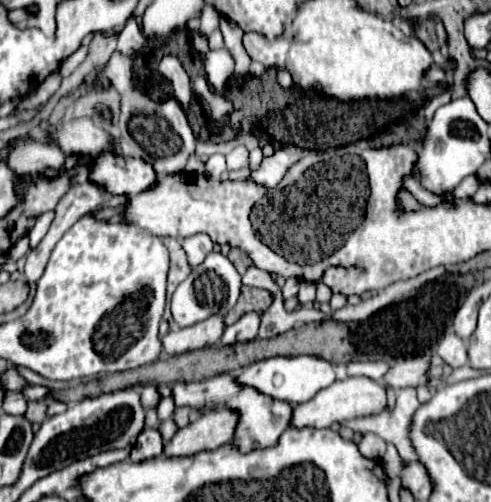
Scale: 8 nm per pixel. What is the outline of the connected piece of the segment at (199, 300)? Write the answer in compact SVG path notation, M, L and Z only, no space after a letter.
M210 252L206 260L196 266L190 276L176 288L172 296L172 318L180 328L188 328L212 314L228 314L240 294L240 274L234 264L220 252Z

